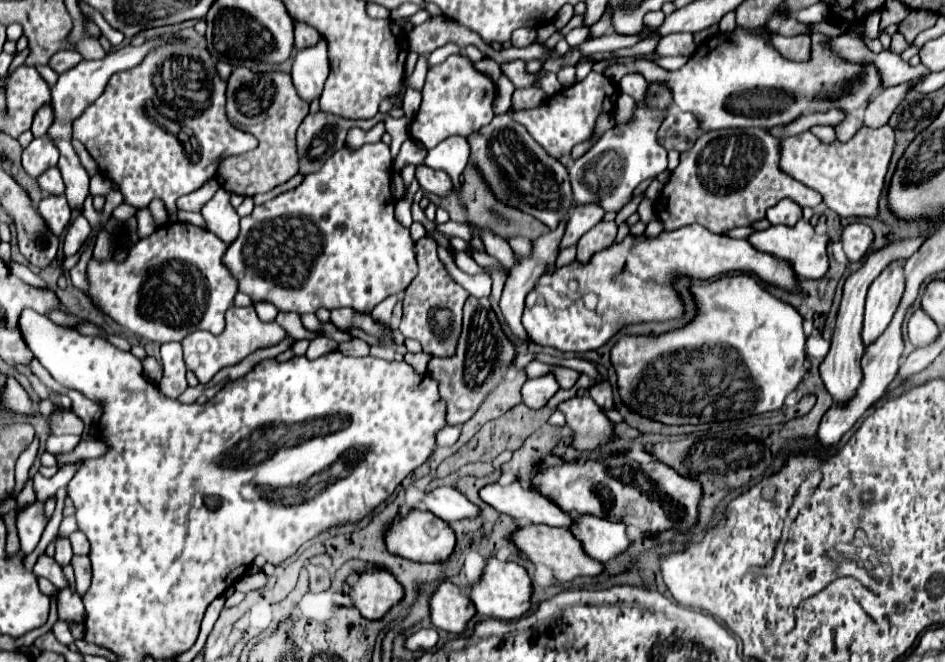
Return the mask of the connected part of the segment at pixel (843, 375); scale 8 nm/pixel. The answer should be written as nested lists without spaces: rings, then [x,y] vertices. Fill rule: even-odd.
[[[905,238],[905,240],[893,240],[887,246],[883,246],[881,250],[871,250],[865,260],[863,266],[859,270],[855,270],[853,274],[849,274],[849,278],[845,280],[843,286],[843,300],[839,306],[839,314],[837,314],[837,322],[835,322],[835,330],[833,330],[833,338],[831,338],[831,350],[825,356],[825,360],[819,366],[819,374],[829,390],[829,394],[833,396],[835,404],[845,404],[847,400],[851,400],[855,396],[855,388],[859,388],[861,384],[861,356],[863,356],[863,340],[861,340],[861,330],[863,330],[863,306],[865,306],[865,294],[867,288],[871,286],[871,282],[881,274],[881,270],[893,262],[893,260],[907,260],[909,256],[913,256],[921,244],[925,242],[925,238]]]

